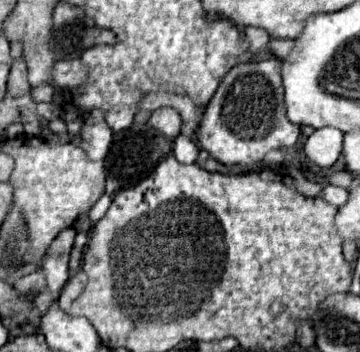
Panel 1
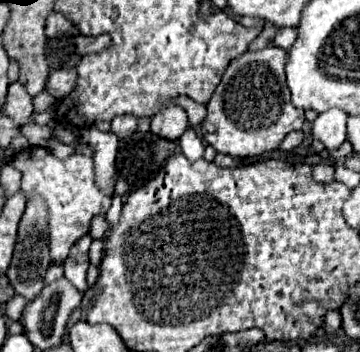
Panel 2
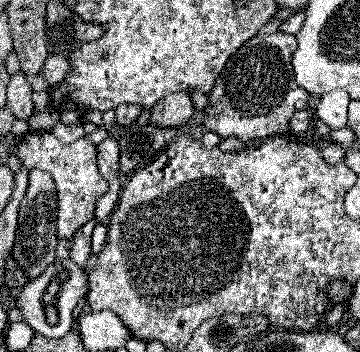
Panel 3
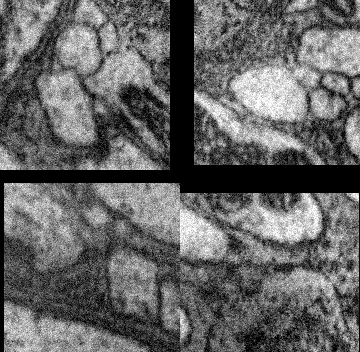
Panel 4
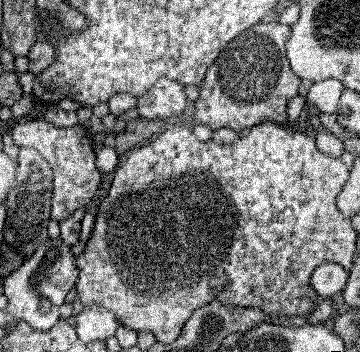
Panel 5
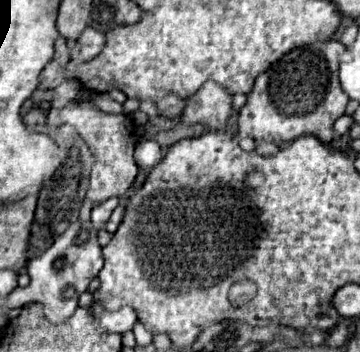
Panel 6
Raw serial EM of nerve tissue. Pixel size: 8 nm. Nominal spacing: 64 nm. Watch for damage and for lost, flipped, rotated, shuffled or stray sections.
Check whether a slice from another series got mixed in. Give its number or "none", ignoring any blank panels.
4

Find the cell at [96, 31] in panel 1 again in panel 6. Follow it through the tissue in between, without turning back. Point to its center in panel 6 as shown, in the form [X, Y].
[111, 9]

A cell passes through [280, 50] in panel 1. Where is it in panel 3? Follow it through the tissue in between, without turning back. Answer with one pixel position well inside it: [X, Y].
[291, 26]

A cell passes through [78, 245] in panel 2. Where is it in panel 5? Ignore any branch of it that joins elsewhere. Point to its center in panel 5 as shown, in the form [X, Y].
[70, 229]

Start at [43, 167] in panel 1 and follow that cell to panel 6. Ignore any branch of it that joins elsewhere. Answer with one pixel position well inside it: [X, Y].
[112, 138]

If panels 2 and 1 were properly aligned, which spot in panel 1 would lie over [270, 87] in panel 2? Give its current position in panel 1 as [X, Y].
[268, 99]

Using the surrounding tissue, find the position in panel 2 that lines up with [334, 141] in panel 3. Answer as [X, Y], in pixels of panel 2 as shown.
[331, 158]

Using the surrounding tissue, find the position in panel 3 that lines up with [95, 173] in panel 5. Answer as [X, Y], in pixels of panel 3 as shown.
[105, 187]

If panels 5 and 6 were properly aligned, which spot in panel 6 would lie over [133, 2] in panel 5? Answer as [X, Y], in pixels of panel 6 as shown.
[193, 1]

